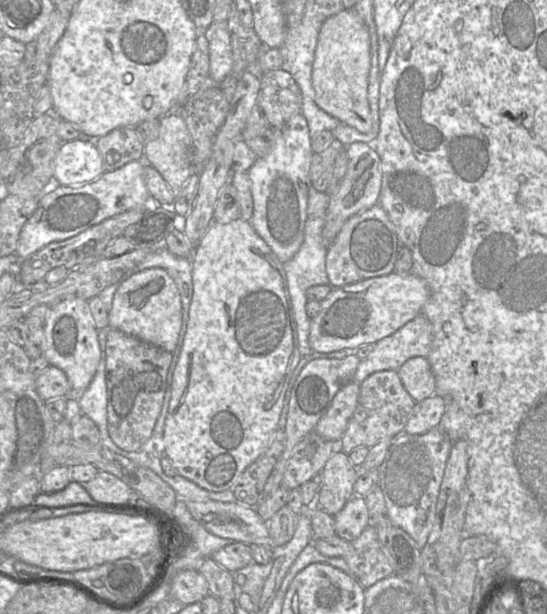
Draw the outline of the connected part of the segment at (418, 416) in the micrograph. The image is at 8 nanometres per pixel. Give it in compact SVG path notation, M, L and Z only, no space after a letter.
M438 394L417 402L403 431L409 435L420 435L438 427L446 406L445 399Z

